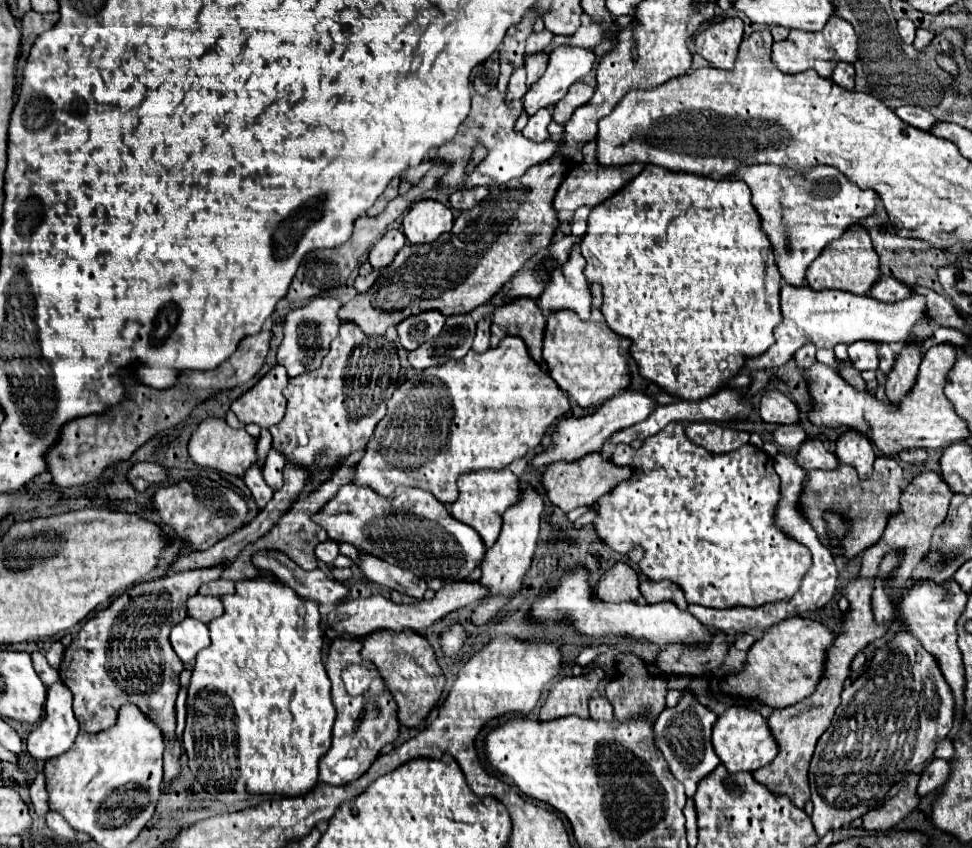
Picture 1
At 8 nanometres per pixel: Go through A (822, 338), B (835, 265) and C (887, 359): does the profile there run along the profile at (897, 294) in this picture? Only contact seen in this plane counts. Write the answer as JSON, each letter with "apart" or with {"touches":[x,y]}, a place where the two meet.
{"A":{"touches":[888,301]},"B":{"touches":[873,285]},"C":"apart"}

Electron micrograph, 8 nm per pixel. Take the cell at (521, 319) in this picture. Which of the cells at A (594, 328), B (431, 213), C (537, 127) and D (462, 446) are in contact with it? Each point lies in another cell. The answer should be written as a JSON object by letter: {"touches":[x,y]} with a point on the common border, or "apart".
{"A":{"touches":[543,340]},"B":"apart","C":"apart","D":{"touches":[525,345]}}

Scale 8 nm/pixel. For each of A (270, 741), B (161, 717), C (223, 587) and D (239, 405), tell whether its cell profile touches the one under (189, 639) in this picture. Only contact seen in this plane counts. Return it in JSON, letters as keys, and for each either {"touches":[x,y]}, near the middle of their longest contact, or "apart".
{"A":{"touches":[205,648]},"B":{"touches":[171,644]},"C":"apart","D":"apart"}

